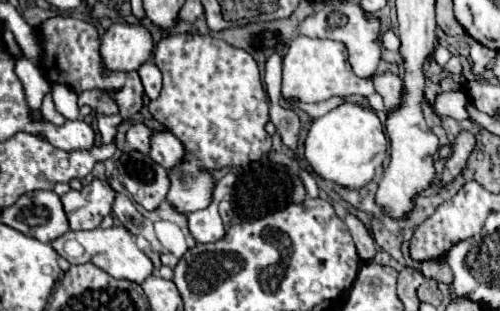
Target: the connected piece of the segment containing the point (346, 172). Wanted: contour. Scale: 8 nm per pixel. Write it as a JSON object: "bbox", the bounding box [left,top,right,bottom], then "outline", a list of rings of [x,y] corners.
{"bbox":[305,102,387,188],"outline":[[[343,102],[325,116],[317,118],[305,140],[305,158],[313,170],[335,184],[361,188],[373,176],[375,168],[383,164],[387,152],[387,140],[383,134],[383,124],[371,108],[365,108],[355,102]]]}

